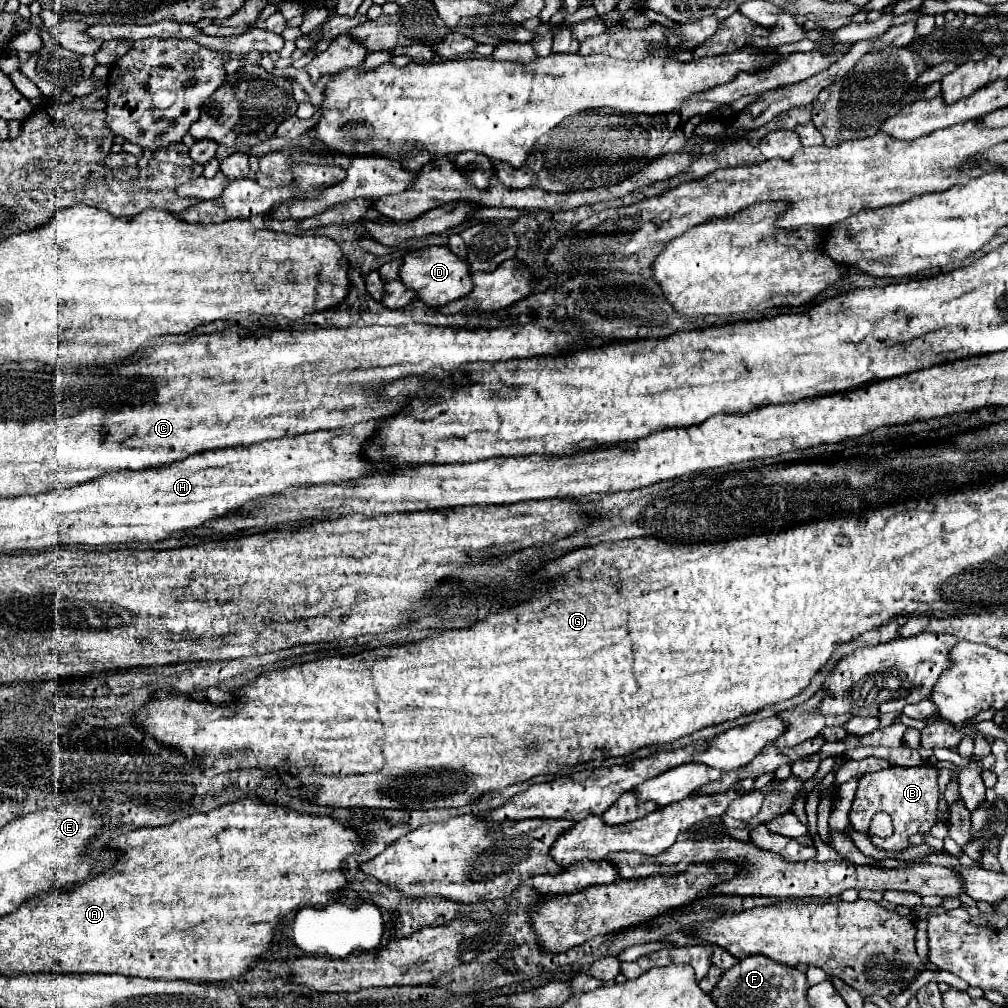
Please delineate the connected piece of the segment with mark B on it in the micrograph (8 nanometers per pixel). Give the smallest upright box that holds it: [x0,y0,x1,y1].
[850,766,938,852]

